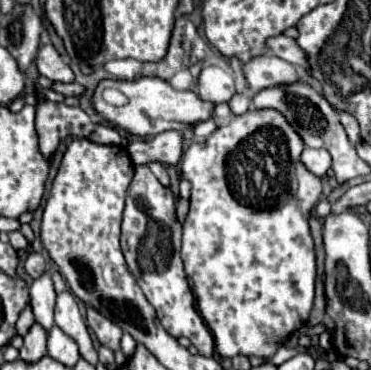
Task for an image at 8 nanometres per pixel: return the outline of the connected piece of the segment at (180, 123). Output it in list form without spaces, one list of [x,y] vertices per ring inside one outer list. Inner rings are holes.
[[[137,77],[133,81],[123,81],[123,79],[103,79],[99,81],[99,85],[95,87],[95,93],[91,97],[93,109],[107,119],[109,123],[113,123],[119,129],[125,129],[127,133],[135,135],[135,137],[149,137],[149,135],[159,135],[163,131],[175,129],[175,131],[185,131],[187,127],[193,127],[195,123],[201,123],[205,119],[211,117],[213,113],[213,105],[199,99],[193,91],[175,91],[171,89],[171,85],[163,79],[155,79],[155,77]],[[107,87],[115,87],[119,89],[129,101],[123,107],[113,107],[109,103],[105,103],[101,99],[101,91]]]

